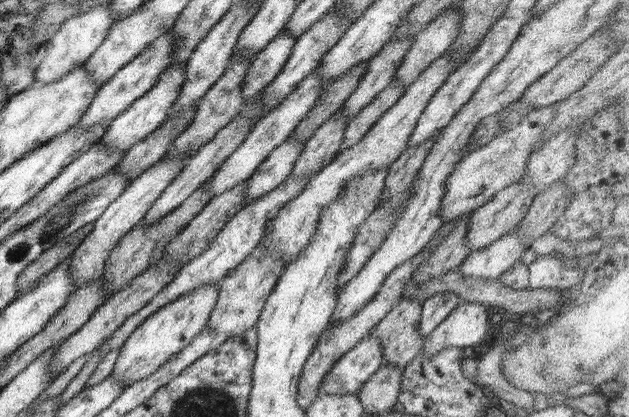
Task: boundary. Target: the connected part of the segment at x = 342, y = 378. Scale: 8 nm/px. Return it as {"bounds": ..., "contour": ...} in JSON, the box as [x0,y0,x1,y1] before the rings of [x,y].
{"bounds":[320,335,384,394],"contour":[[[370,335],[351,351],[341,356],[326,373],[320,385],[320,394],[356,393],[384,364],[383,350]]]}

